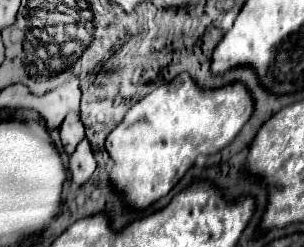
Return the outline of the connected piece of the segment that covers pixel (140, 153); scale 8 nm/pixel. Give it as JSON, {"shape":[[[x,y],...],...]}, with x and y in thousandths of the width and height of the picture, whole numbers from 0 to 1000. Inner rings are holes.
{"shape":[[[605,304],[592,328],[513,352],[434,425],[401,498],[349,555],[349,611],[375,660],[355,709],[368,765],[401,781],[401,822],[421,846],[474,854],[559,781],[651,628],[704,628],[737,603],[789,538],[822,466],[829,401],[796,336],[664,368]]]}

